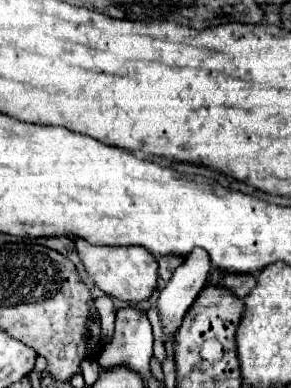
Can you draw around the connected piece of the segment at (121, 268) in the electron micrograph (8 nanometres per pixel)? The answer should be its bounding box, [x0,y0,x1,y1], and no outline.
[75,239,157,305]

